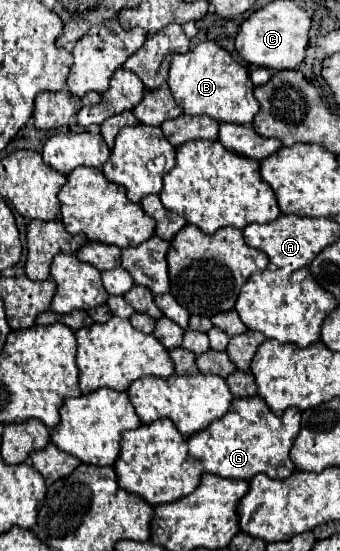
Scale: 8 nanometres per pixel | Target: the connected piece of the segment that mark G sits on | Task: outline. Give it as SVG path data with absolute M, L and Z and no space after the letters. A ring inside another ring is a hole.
M256 395L256 397L234 399L230 403L230 409L220 419L214 419L200 433L190 435L188 445L190 445L190 455L196 461L200 461L200 465L204 467L206 473L214 473L224 479L242 479L242 481L250 481L254 475L264 473L270 479L282 481L282 479L290 477L294 471L294 463L290 461L290 447L292 447L298 431L300 431L300 411L298 409L286 409L282 417L276 417L268 409L268 405Z

